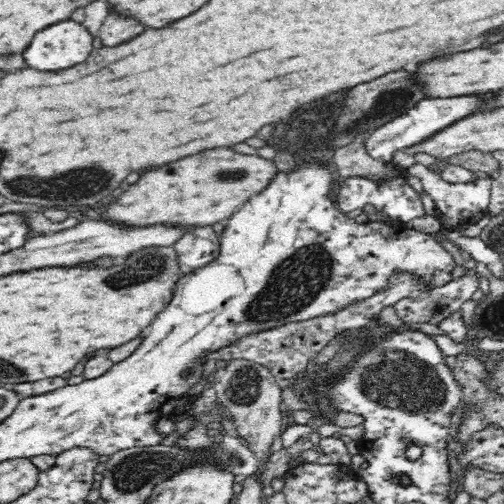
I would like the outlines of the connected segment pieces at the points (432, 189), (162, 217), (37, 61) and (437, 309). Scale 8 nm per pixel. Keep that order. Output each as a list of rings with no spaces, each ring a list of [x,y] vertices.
[[[419,163],[407,168],[409,177],[416,176],[423,184],[423,190],[435,203],[436,212],[446,226],[452,226],[456,230],[464,230],[471,224],[476,224],[478,220],[487,215],[487,208],[491,199],[491,188],[493,174],[485,172],[476,173],[476,178],[472,182],[446,182],[441,176],[441,171],[430,171]]]
[[[230,148],[206,150],[142,174],[136,184],[120,194],[116,204],[110,200],[103,203],[106,212],[99,216],[100,221],[122,225],[124,229],[166,225],[184,230],[225,223],[250,197],[262,192],[276,172],[274,161],[258,155],[242,154]]]
[[[68,18],[39,30],[22,54],[34,70],[64,70],[86,62],[92,39],[83,23]]]
[[[465,275],[453,279],[445,286],[432,287],[413,297],[404,298],[394,304],[397,316],[408,324],[433,324],[440,326],[446,318],[471,300],[473,293],[479,289],[479,278],[476,275]]]

